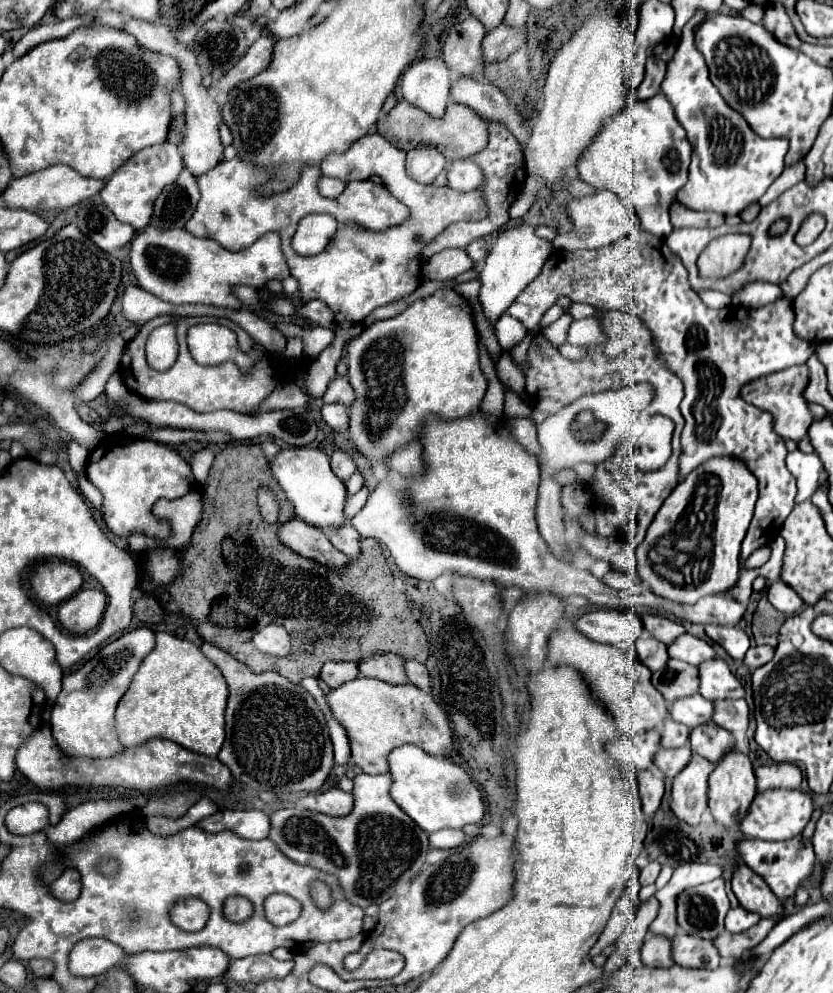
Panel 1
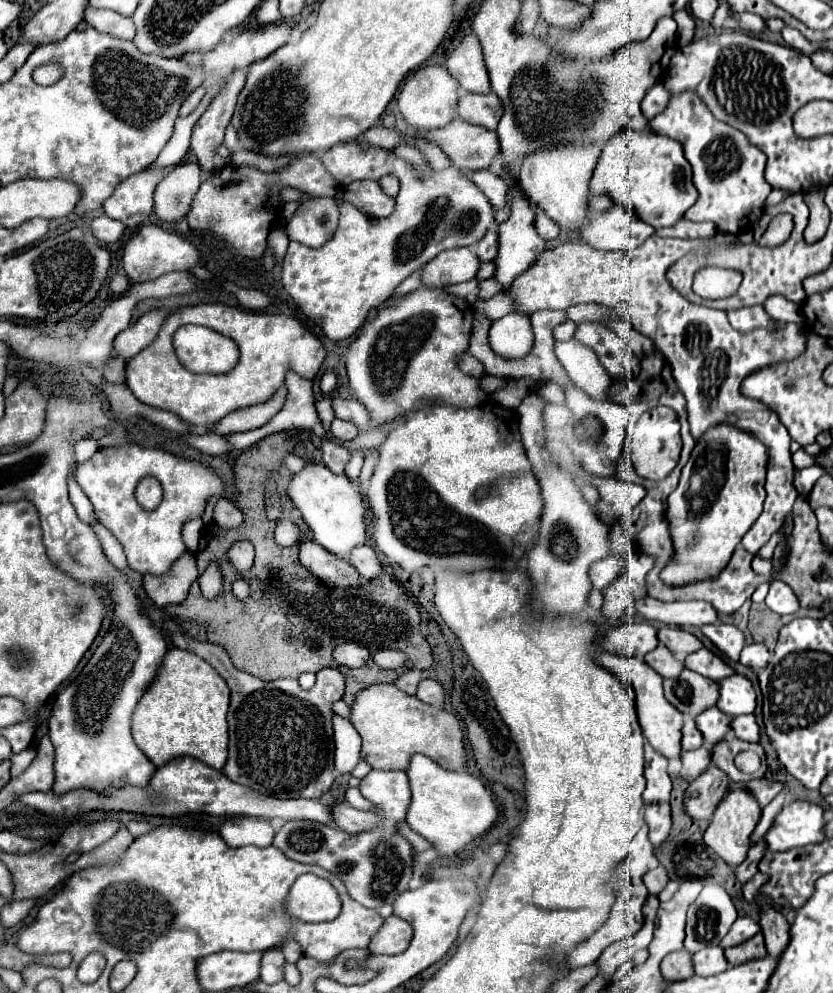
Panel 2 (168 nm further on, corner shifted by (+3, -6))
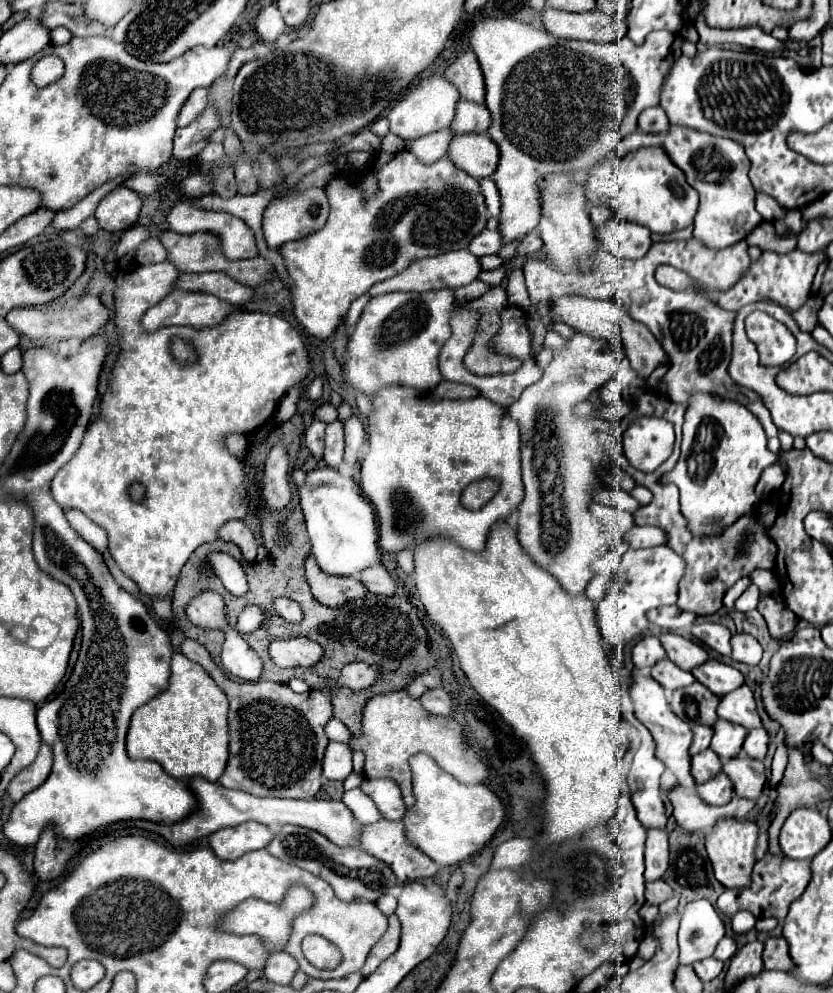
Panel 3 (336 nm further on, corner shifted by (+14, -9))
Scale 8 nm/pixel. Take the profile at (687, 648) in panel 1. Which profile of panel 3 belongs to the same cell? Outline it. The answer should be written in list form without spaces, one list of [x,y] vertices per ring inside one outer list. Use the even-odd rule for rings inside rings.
[[[714,658],[700,664],[700,668],[692,670],[692,674],[696,676],[698,682],[702,682],[706,688],[710,688],[718,696],[738,688],[744,682],[744,676],[736,668],[732,668],[724,662],[718,662]]]

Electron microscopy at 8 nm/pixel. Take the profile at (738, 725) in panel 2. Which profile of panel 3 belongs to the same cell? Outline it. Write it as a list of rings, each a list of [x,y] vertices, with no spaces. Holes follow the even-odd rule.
[[[754,728],[748,732],[746,740],[744,740],[744,748],[742,748],[748,756],[762,760],[766,756],[768,750],[768,734],[764,728]]]

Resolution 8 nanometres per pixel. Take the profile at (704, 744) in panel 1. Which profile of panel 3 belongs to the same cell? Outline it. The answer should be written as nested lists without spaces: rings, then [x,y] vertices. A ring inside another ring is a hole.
[[[734,756],[732,760],[722,762],[722,772],[732,780],[736,796],[758,800],[766,784],[762,760],[752,760],[750,756]]]

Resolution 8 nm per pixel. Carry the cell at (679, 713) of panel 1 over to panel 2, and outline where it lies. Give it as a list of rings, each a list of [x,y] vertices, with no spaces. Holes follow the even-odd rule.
[[[717,707],[715,709],[707,709],[695,721],[697,721],[697,727],[703,731],[705,743],[709,747],[713,747],[719,741],[723,741],[727,737],[727,733],[731,731],[731,717],[725,715],[723,711],[719,711]]]

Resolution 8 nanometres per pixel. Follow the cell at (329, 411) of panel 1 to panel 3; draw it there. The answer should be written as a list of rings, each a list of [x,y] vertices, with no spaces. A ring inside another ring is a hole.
[[[336,420],[326,426],[326,450],[324,450],[324,462],[330,468],[340,468],[344,464],[344,432],[342,432],[342,422]]]

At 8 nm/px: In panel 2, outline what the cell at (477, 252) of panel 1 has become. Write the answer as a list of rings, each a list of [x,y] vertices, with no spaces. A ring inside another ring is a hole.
[[[493,223],[489,227],[489,231],[485,233],[485,237],[475,245],[475,255],[487,263],[487,261],[493,261],[497,257],[497,249],[499,249],[499,235],[497,235],[497,223]]]

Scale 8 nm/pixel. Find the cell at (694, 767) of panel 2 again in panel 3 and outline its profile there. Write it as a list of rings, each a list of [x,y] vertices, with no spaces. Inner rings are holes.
[[[704,750],[704,752],[692,756],[690,772],[692,772],[696,784],[702,784],[702,782],[714,778],[720,772],[720,768],[722,768],[722,762],[712,750]]]

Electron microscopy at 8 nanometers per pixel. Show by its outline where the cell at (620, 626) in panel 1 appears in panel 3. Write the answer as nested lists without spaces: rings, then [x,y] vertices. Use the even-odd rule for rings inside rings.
[[[642,636],[632,648],[632,664],[644,674],[650,676],[650,668],[664,658],[666,652],[658,640],[658,636]]]

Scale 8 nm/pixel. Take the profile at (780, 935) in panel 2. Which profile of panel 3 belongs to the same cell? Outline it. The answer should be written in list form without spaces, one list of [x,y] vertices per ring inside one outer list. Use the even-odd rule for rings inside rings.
[[[768,936],[766,938],[762,960],[764,960],[766,970],[784,970],[784,972],[788,972],[788,968],[790,970],[794,968],[792,960],[790,960],[790,954],[788,954],[788,944],[786,944],[784,938],[778,938],[778,936]]]

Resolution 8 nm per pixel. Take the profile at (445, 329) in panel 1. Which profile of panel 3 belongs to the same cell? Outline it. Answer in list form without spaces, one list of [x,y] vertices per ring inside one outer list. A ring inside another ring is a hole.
[[[430,290],[430,292],[392,292],[376,296],[368,302],[364,308],[360,322],[356,324],[354,334],[350,334],[346,352],[348,360],[344,364],[344,380],[358,392],[372,396],[376,390],[398,384],[398,386],[410,386],[420,392],[432,392],[440,382],[442,374],[438,370],[438,354],[444,342],[450,338],[450,316],[454,310],[454,298],[450,290]]]

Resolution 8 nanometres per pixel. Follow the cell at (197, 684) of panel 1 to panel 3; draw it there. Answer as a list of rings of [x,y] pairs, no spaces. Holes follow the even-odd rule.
[[[174,652],[170,684],[164,692],[136,708],[126,736],[128,756],[154,760],[172,778],[202,776],[216,782],[228,760],[228,698],[204,668],[184,654]]]

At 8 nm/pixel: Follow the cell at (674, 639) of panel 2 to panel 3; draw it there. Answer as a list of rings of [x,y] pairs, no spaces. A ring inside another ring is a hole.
[[[662,632],[660,642],[664,644],[664,650],[666,650],[668,658],[674,664],[678,664],[680,668],[684,668],[684,670],[692,670],[698,664],[708,660],[708,654],[706,654],[706,650],[702,646],[698,646],[696,642],[692,642],[688,638],[682,638],[678,634]]]

